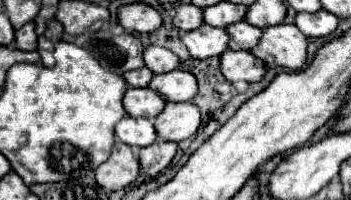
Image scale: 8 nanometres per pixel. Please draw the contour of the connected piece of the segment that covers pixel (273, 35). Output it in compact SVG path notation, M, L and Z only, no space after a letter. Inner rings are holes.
M273 25L263 31L261 41L251 53L255 53L269 67L283 67L297 71L307 61L309 39L295 25Z

